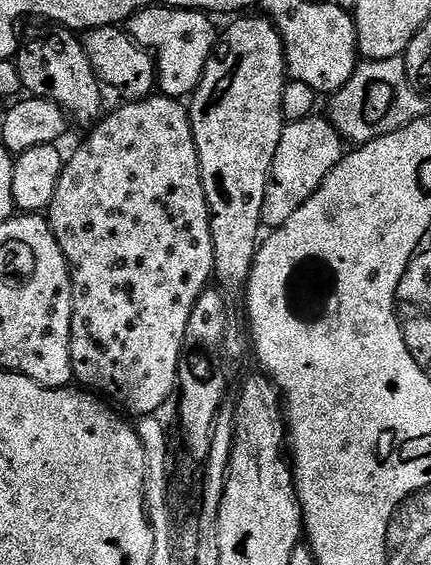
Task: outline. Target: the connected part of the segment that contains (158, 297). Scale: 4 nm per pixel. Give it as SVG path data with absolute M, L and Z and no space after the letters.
M152 94L146 100L133 100L122 106L124 108L119 108L116 112L109 113L110 111L108 111L90 129L90 131L92 130L91 137L72 156L66 157L63 173L57 182L57 190L53 194L51 207L45 213L45 219L50 224L57 242L65 254L67 265L71 268L71 284L73 285L71 361L75 380L84 389L90 390L92 393L106 398L112 405L118 406L128 417L138 418L156 415L160 411L158 408L170 396L172 399L176 395L179 382L179 359L185 342L185 326L189 326L189 314L193 314L193 306L197 302L197 298L202 294L204 288L212 283L215 259L213 258L213 238L211 237L211 211L207 205L199 173L197 146L191 129L191 114L188 105L183 100L174 100L162 94Z

